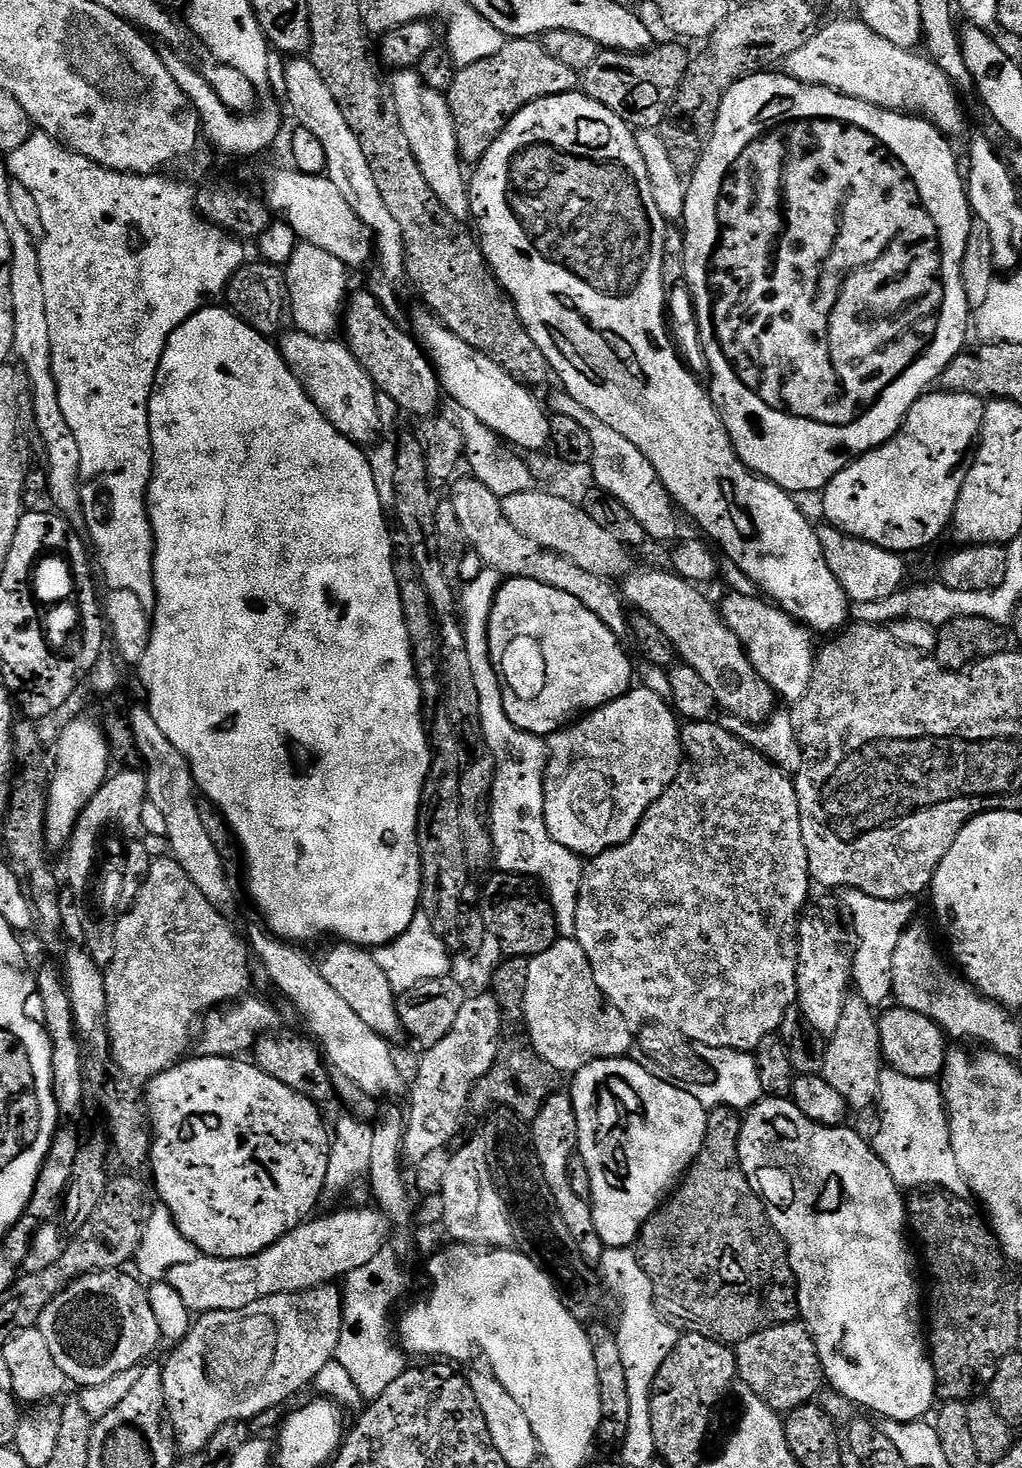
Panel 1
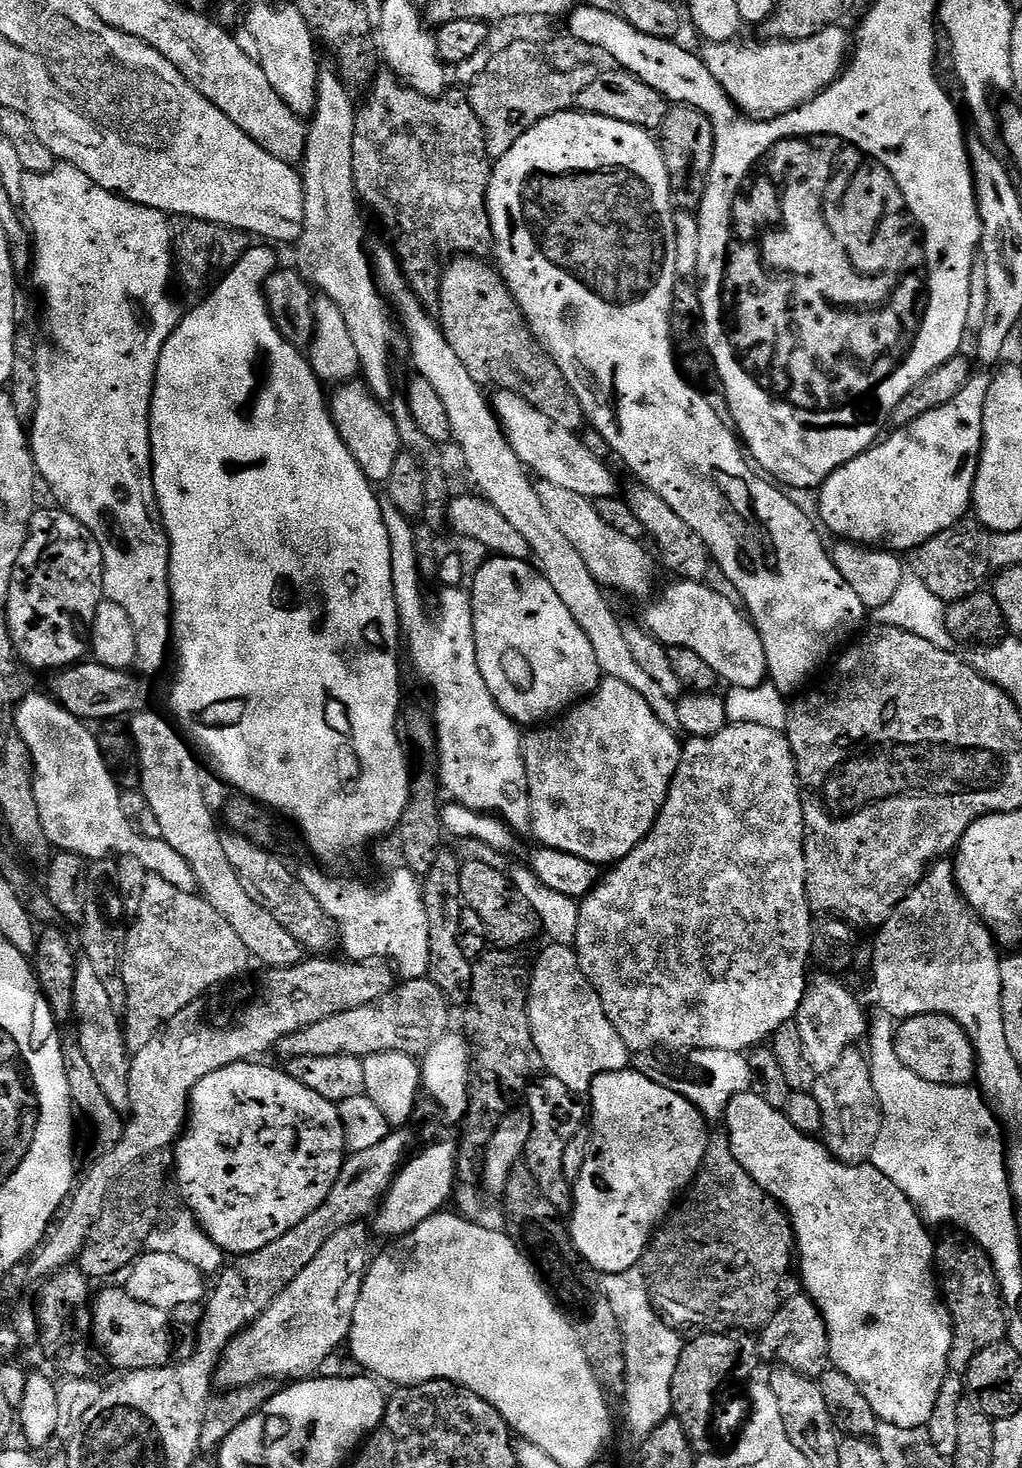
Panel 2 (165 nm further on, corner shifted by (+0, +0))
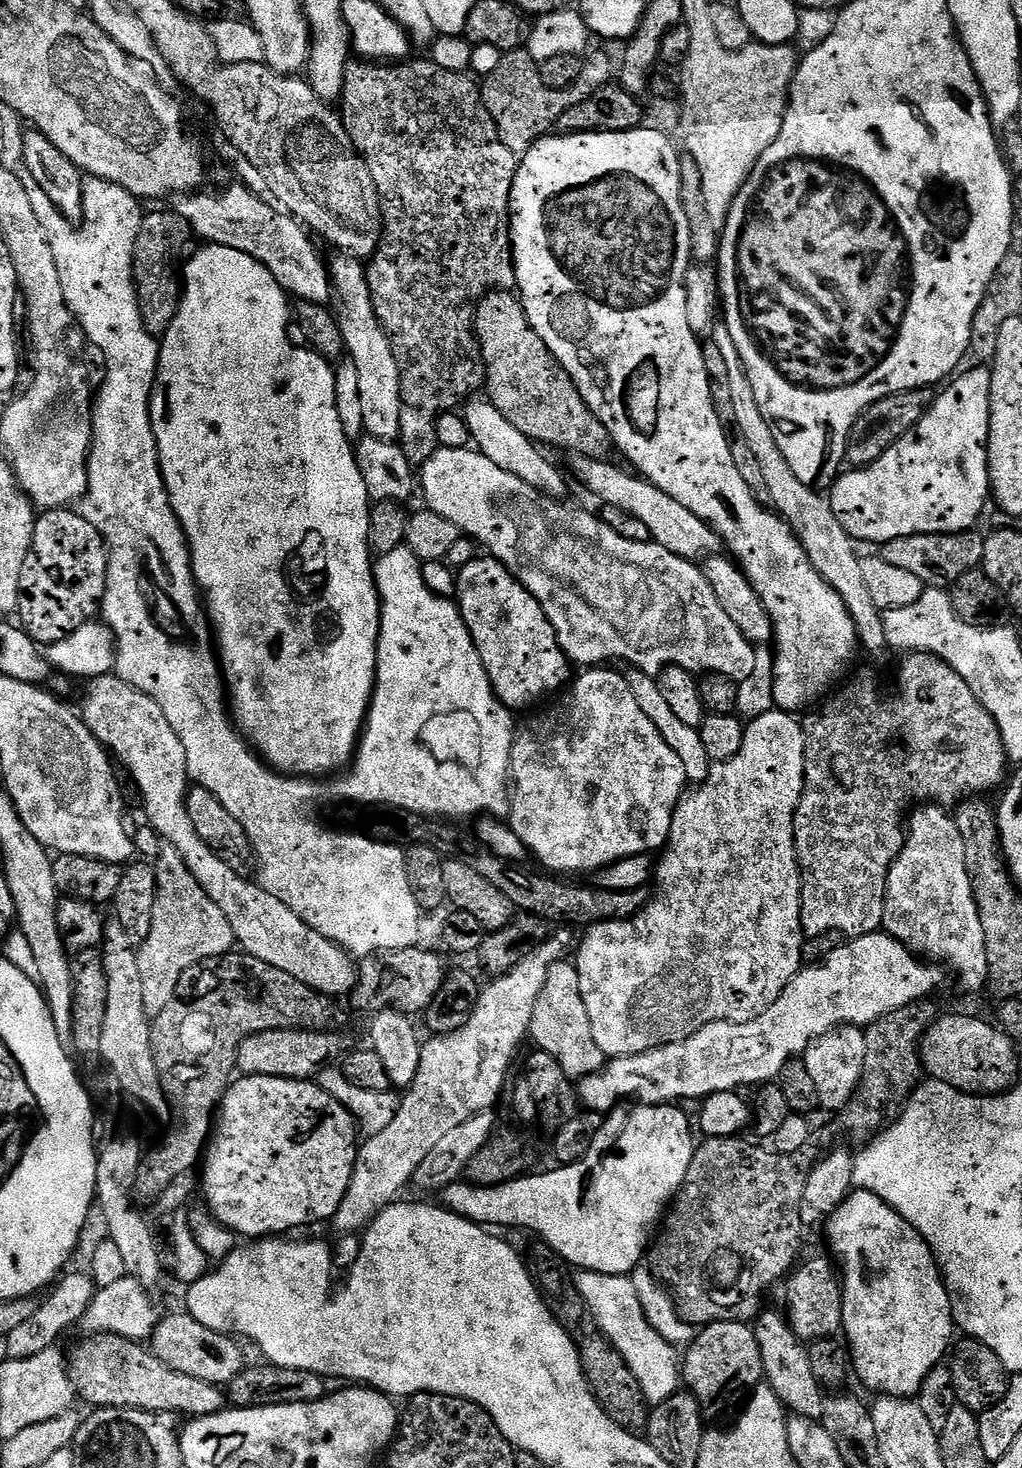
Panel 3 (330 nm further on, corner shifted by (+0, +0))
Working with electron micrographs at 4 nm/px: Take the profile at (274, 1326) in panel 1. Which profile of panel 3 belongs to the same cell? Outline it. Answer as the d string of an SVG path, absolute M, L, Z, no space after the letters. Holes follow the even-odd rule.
M568 930L553 931L548 939L541 940L539 946L525 960L518 962L518 966L511 968L505 976L495 977L491 981L492 985L481 991L476 1000L474 1014L470 1022L462 1026L462 1030L451 1032L449 1036L433 1035L428 1038L432 1040L423 1041L418 1074L412 1085L400 1096L398 1114L394 1114L390 1126L386 1126L382 1134L369 1136L359 1145L354 1162L354 1174L350 1178L346 1198L342 1198L342 1206L338 1206L334 1217L334 1225L336 1224L338 1231L363 1233L376 1215L391 1204L397 1203L399 1196L396 1195L407 1184L413 1183L418 1166L422 1166L426 1154L430 1154L430 1150L434 1150L434 1146L438 1146L438 1142L442 1142L442 1138L446 1138L450 1130L462 1126L462 1122L470 1122L470 1118L474 1118L480 1112L492 1112L495 1109L495 1104L500 1100L500 1091L504 1088L504 1079L508 1076L508 1067L511 1066L520 1043L529 1035L534 1002L538 1002L538 994L542 986L546 986L546 974L550 974L550 966L554 966L554 962L565 959L573 947L574 936L572 940L571 934L573 935Z

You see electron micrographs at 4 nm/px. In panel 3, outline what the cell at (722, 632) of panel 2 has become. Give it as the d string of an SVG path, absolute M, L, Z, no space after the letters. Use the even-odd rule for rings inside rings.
M441 447L419 469L418 484L422 492L424 488L424 504L428 510L440 515L447 522L453 523L465 537L475 541L483 551L485 548L488 551L485 553L491 559L506 566L506 570L510 570L512 577L518 582L522 582L522 586L526 586L526 590L530 590L530 594L534 594L534 598L542 606L550 626L554 628L554 634L558 638L562 650L573 665L604 666L612 662L608 660L621 660L622 663L629 664L627 666L629 669L644 672L645 675L653 678L659 676L660 671L664 668L678 667L685 668L686 671L693 674L712 673L728 676L737 682L749 678L753 673L755 647L740 633L738 626L734 626L734 622L730 622L730 618L718 602L718 594L714 594L710 582L706 582L703 571L693 561L683 560L678 554L670 554L670 550L657 544L630 542L630 538L622 538L622 534L614 534L614 530L610 530L610 526L606 526L606 522L602 522L595 511L579 512L576 508L567 508L567 503L554 500L551 496L543 496L541 492L534 490L534 486L522 482L522 478L514 478L514 474L506 474L506 470L498 470L498 466L494 466L494 462L490 462L490 458L486 458L471 447L458 450Z

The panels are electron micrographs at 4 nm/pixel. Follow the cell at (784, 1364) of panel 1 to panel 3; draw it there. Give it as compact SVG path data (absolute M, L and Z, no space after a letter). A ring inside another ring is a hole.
M827 1255L825 1256L816 1256L808 1261L805 1259L786 1280L786 1285L788 1284L786 1319L792 1328L792 1333L805 1342L835 1337L844 1323L842 1281L838 1275L837 1265Z

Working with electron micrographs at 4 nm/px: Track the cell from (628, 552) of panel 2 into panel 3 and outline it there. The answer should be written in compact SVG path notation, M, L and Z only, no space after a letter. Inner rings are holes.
M484 398L473 399L463 405L462 415L472 435L475 451L480 452L486 458L490 458L490 462L494 462L494 466L498 466L498 470L506 470L506 474L514 474L514 478L522 478L522 482L534 486L534 490L538 490L543 496L551 496L552 499L559 501L565 499L564 495L568 492L569 477L567 475L564 477L540 453L543 451L538 447L535 440L526 438L526 434L522 434L522 430L518 430L518 426L506 422L506 418L502 418L502 414L491 402Z

